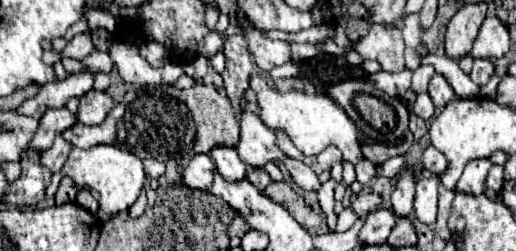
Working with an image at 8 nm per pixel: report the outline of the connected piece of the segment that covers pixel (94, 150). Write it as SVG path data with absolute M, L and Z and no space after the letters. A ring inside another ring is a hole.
M95 145L91 149L73 147L61 173L69 175L77 183L77 187L85 187L93 193L93 197L99 201L97 219L101 223L107 223L111 217L115 217L121 211L127 211L135 203L145 183L145 171L141 159L113 145Z

